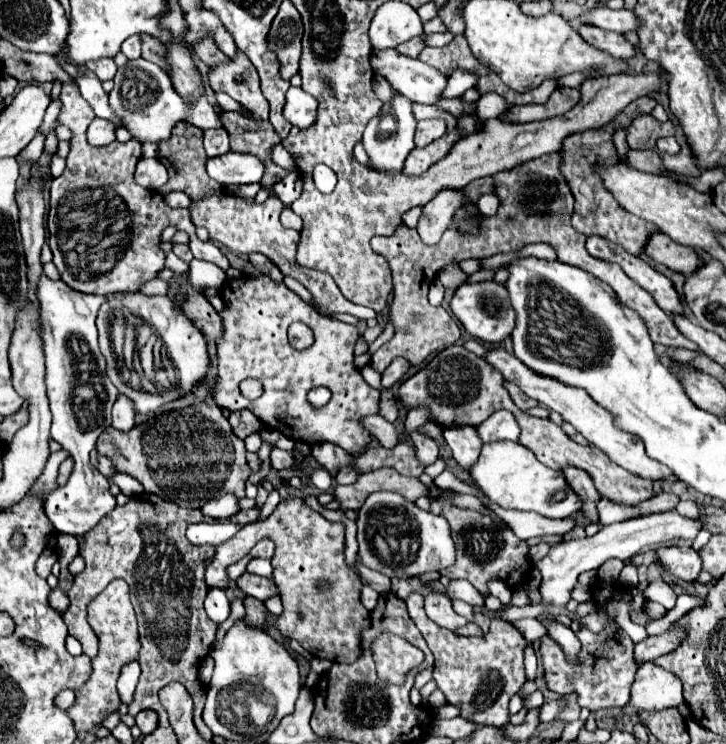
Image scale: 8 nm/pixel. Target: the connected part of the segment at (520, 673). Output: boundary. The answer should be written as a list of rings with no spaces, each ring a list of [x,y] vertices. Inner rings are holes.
[[[413,592],[405,600],[405,604],[409,616],[413,618],[415,626],[419,628],[429,650],[435,656],[433,678],[437,682],[437,688],[445,694],[447,704],[457,706],[465,720],[471,720],[479,726],[485,726],[487,718],[509,718],[509,686],[523,686],[525,682],[523,648],[527,640],[523,638],[523,634],[511,622],[497,616],[491,620],[489,632],[485,636],[459,636],[429,620],[423,608],[423,600],[425,598],[419,592]]]

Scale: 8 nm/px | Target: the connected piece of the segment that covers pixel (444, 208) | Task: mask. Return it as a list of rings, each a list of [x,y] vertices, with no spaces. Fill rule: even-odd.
[[[445,188],[439,192],[427,206],[423,206],[423,214],[417,224],[417,232],[425,244],[435,244],[447,226],[457,208],[467,202],[467,194],[463,188]]]

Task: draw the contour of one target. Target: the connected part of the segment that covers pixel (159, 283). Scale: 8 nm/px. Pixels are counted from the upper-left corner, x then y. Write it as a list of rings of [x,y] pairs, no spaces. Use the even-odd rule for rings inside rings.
[[[149,280],[147,284],[143,284],[143,288],[139,288],[143,294],[167,294],[169,284],[163,280]]]

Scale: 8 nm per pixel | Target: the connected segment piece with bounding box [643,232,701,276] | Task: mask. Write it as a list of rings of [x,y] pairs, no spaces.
[[[655,232],[649,236],[647,240],[647,248],[643,250],[651,260],[665,264],[667,268],[681,272],[681,274],[693,274],[699,268],[699,258],[695,254],[693,248],[687,246],[679,246],[677,242],[673,242],[669,236]]]

